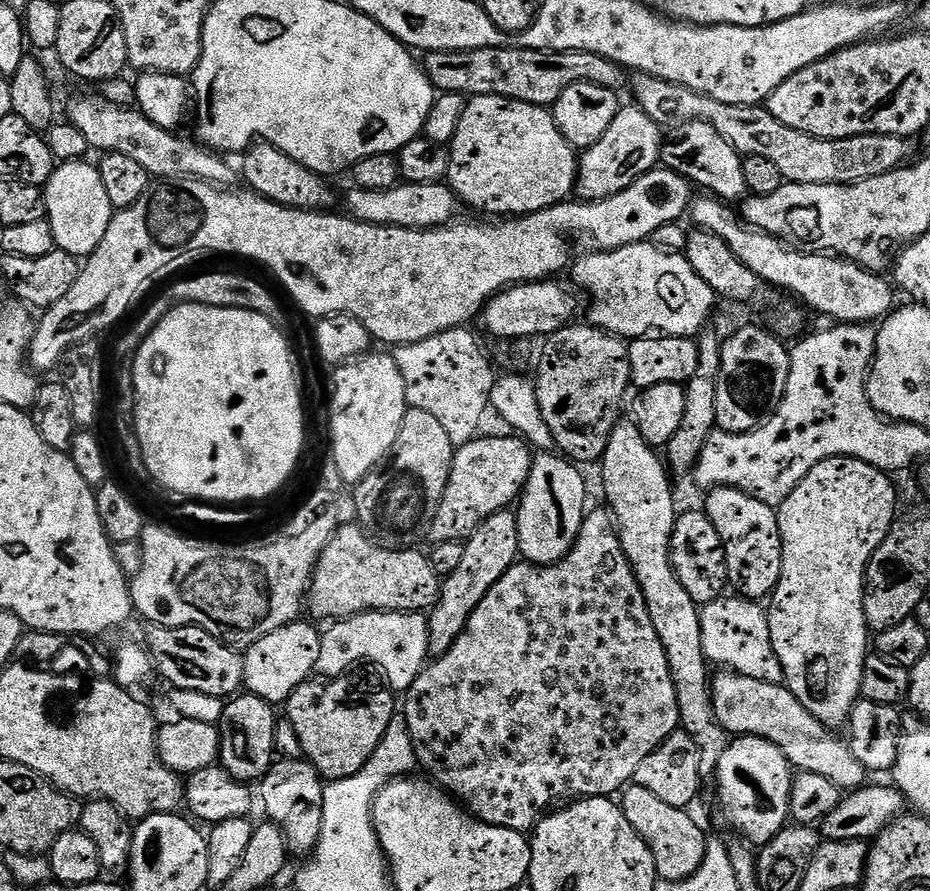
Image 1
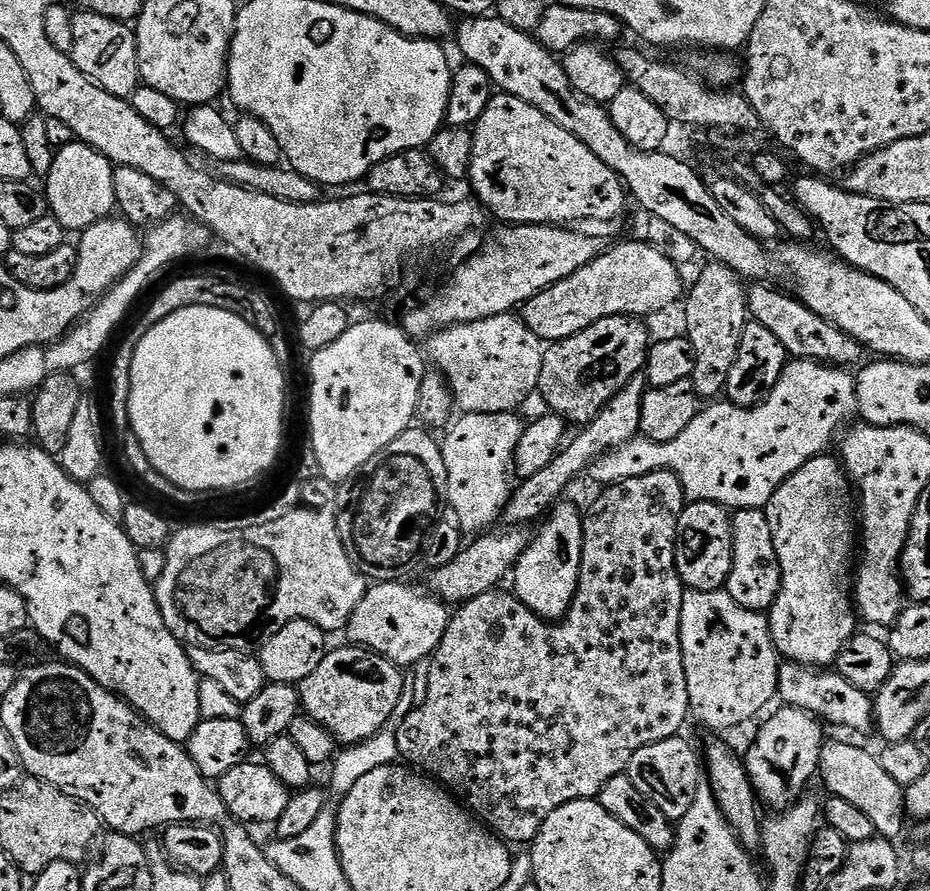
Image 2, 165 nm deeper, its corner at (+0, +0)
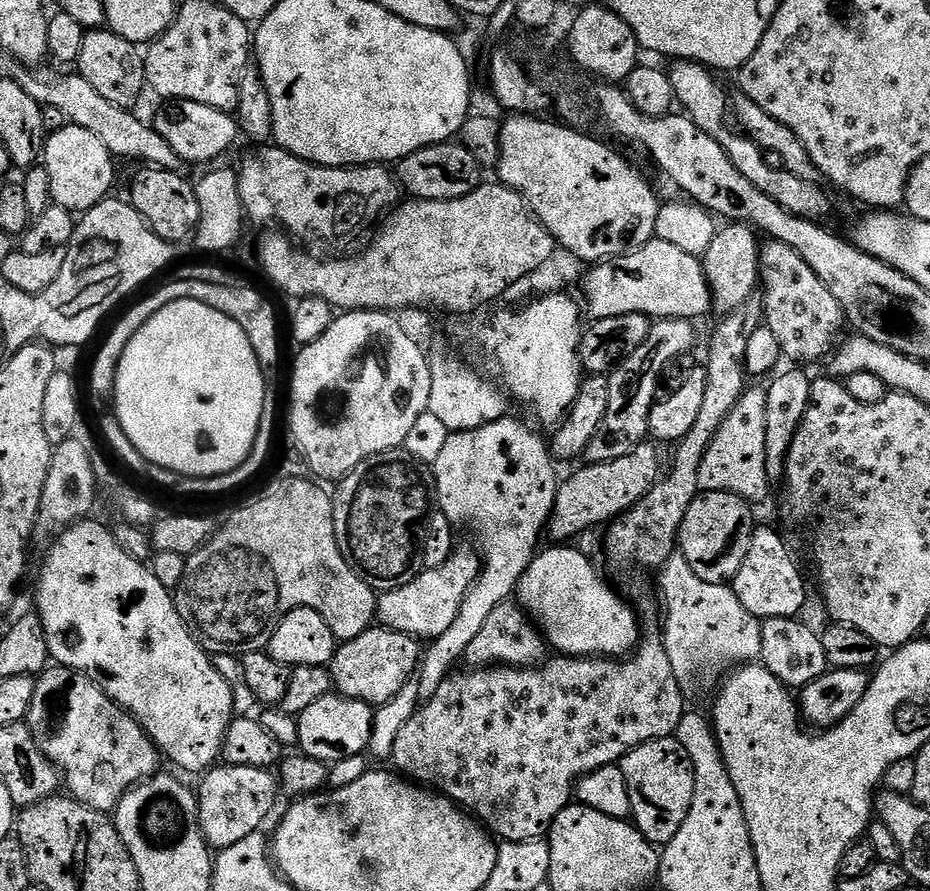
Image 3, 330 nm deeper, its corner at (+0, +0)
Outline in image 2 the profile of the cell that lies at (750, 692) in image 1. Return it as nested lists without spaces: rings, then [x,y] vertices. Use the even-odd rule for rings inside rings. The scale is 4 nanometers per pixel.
[[[829,739],[820,755],[819,779],[831,795],[850,802],[857,810],[862,810],[870,822],[874,822],[877,833],[887,840],[895,841],[896,835],[904,828],[906,813],[904,811],[904,788],[886,774],[879,755],[867,752],[856,744],[847,744],[844,740]]]

